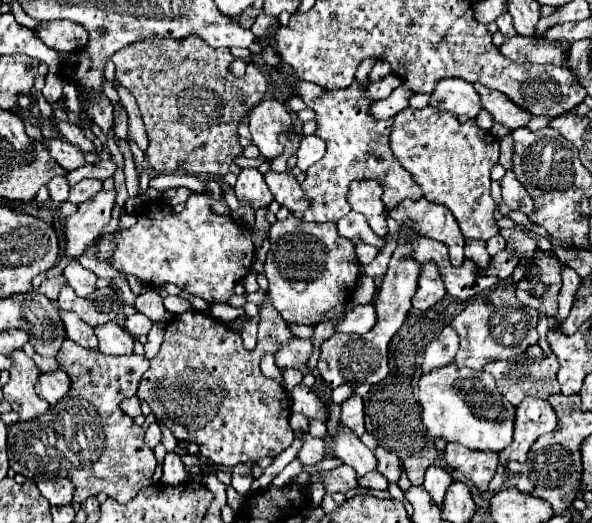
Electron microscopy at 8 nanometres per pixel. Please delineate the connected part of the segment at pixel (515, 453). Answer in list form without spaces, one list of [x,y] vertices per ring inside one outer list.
[[[524,398],[524,402],[516,408],[514,442],[504,452],[500,452],[500,464],[510,460],[524,462],[536,438],[556,430],[556,426],[558,426],[558,418],[548,400]]]

